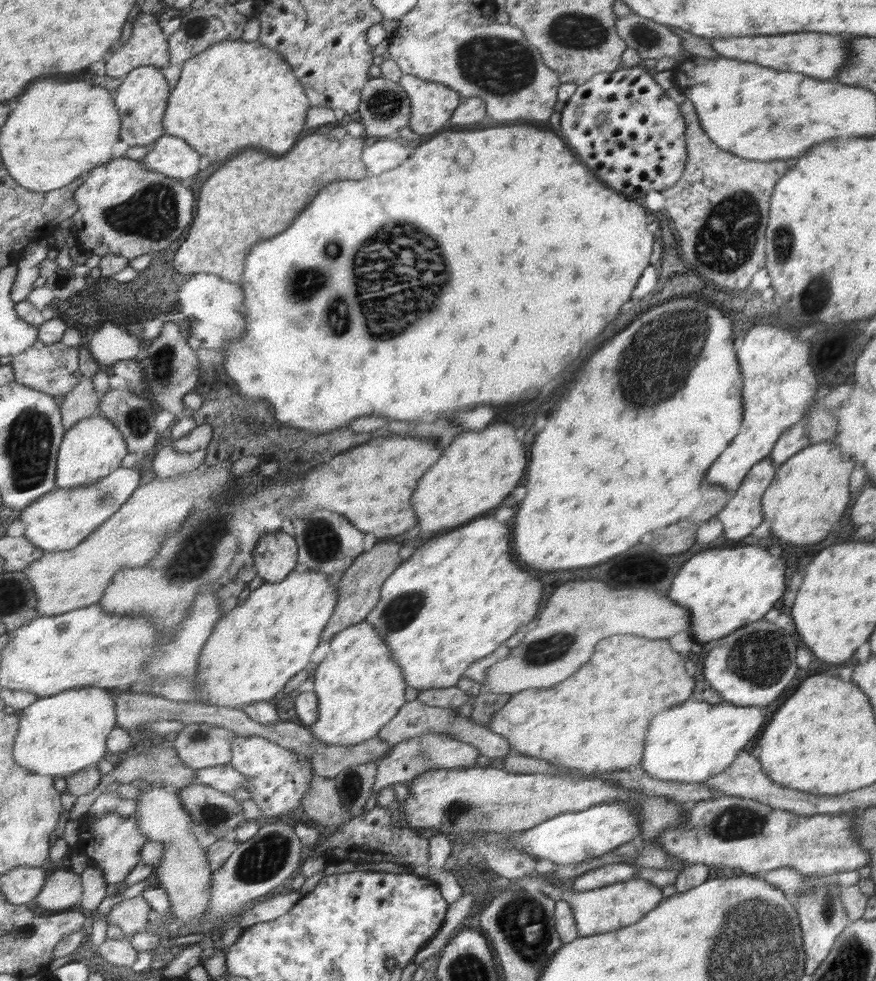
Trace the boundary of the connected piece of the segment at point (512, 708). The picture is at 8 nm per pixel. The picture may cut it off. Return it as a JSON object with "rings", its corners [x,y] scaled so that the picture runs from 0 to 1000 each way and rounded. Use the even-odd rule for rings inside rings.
{"rings":[[[708,646],[692,650],[692,654],[683,659],[678,675],[669,675],[669,679],[664,679],[655,691],[646,691],[642,699],[600,702],[583,708],[581,715],[556,736],[556,741],[579,752],[584,767],[624,775],[636,782],[669,789],[712,786],[733,775],[744,728],[749,730],[751,726],[783,716],[790,703],[792,693],[781,683],[781,669],[765,661],[763,651],[737,652],[733,648]]]}

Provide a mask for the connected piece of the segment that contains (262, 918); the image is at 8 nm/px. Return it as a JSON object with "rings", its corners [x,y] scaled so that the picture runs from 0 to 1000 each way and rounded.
{"rings":[[[331,907],[330,910],[317,911],[307,917],[304,917],[292,924],[281,928],[274,944],[283,947],[287,944],[316,938],[325,934],[339,920],[346,915],[341,908]]]}

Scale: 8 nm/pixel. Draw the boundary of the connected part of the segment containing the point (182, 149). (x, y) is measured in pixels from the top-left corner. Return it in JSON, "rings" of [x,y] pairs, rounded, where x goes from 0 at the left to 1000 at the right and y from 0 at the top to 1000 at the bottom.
{"rings":[[[191,137],[177,145],[176,152],[163,161],[163,167],[171,173],[210,185],[228,175],[231,157],[226,157],[212,143]]]}

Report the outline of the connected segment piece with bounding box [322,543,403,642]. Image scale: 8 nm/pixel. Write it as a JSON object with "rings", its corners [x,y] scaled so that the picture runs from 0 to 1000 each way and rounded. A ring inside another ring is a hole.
{"rings":[[[428,555],[424,561],[412,565],[412,568],[408,569],[404,575],[395,580],[395,585],[382,592],[382,598],[387,603],[386,617],[384,618],[384,624],[380,625],[379,632],[372,638],[371,645],[368,646],[369,652],[372,651],[372,654],[377,654],[390,642],[397,640],[397,638],[408,637],[421,628],[421,625],[434,612],[435,600],[439,592],[443,591],[445,585],[453,581],[454,575],[460,573],[460,571],[457,571],[454,563],[457,563],[457,555]]]}

